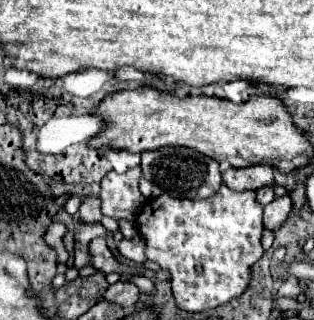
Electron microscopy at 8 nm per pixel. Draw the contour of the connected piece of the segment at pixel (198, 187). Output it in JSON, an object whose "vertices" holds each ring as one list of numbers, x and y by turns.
{"vertices":[[162,147,156,151,144,151,140,167,142,167,142,175,148,181,158,185,166,193,172,193,174,197,188,197,188,199,206,197,208,199,222,185,218,161,214,161,194,149,186,149,186,147]]}

